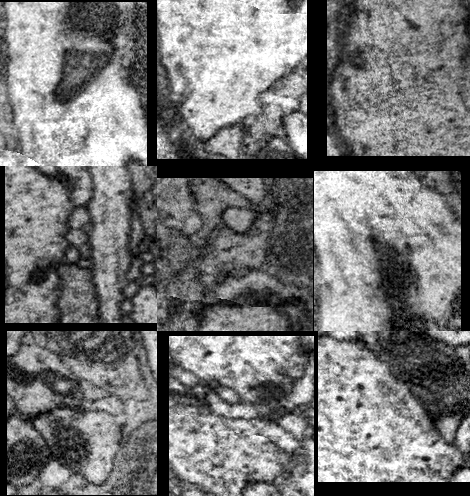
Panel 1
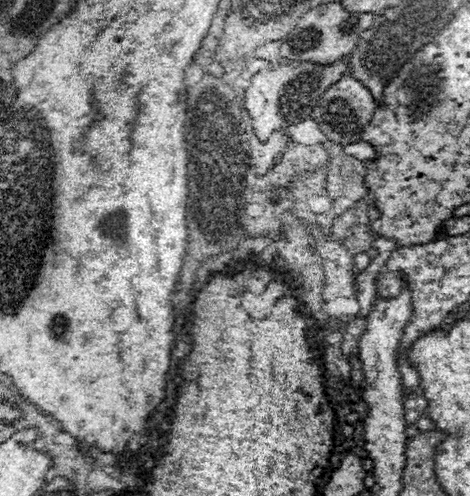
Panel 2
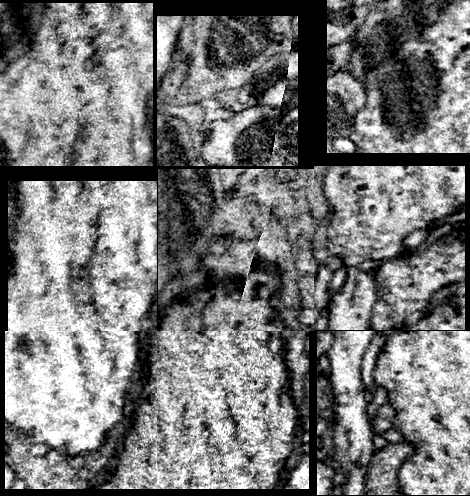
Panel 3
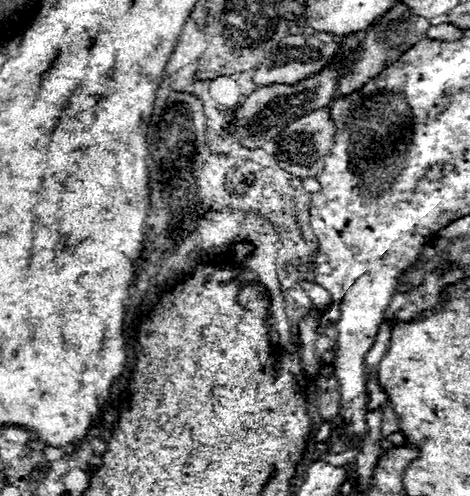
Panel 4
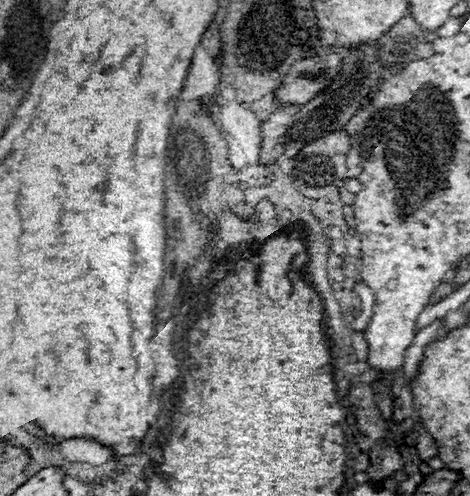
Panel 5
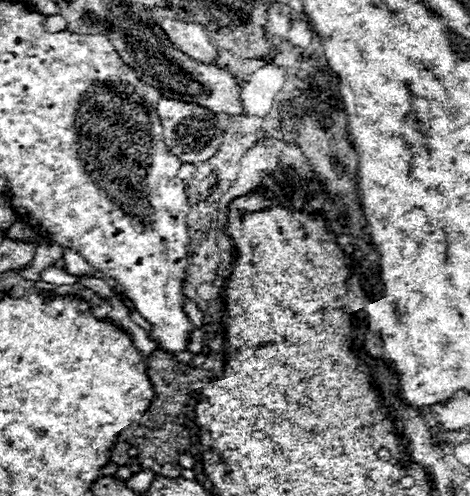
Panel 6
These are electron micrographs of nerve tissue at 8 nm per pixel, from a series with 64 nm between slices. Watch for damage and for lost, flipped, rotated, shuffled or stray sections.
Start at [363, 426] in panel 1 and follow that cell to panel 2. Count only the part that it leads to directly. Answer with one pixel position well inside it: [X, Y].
[463, 117]

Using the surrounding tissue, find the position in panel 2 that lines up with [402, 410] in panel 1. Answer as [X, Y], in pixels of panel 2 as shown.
[426, 81]

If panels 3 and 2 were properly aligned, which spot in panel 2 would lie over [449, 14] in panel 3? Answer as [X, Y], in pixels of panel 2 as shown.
[456, 14]

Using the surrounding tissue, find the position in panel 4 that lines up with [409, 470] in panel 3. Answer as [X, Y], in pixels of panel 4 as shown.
[414, 472]

